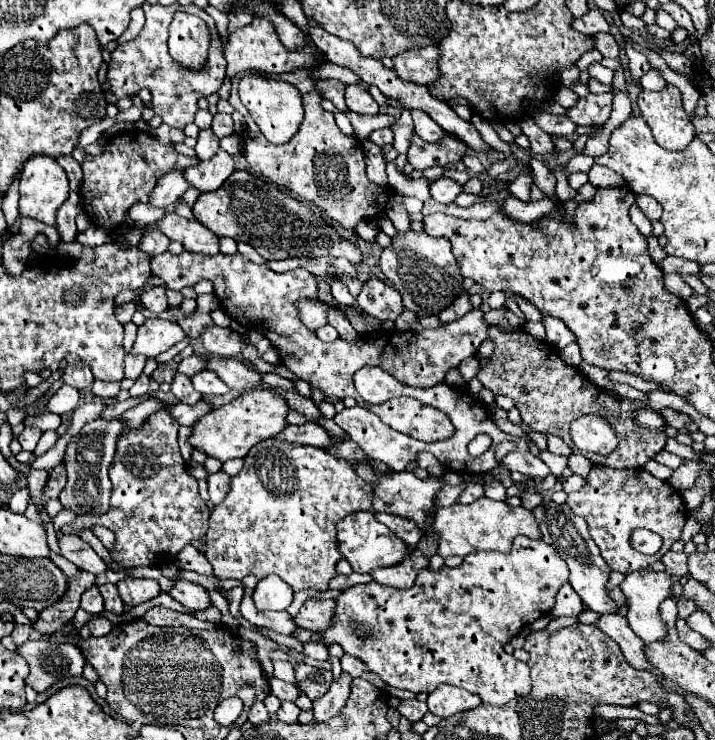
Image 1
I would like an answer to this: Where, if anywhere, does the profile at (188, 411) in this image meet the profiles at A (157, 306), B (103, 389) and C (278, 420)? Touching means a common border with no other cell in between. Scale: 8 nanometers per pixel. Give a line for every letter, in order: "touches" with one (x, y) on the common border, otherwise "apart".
A: apart
B: apart
C: touches (200, 417)

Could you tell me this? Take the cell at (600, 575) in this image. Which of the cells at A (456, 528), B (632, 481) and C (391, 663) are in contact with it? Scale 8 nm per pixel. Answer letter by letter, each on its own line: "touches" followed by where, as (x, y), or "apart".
A: touches (537, 524)
B: touches (590, 535)
C: touches (558, 555)

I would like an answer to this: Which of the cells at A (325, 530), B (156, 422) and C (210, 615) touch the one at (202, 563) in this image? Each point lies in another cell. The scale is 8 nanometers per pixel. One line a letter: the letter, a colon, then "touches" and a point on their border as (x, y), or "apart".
A: touches (209, 562)
B: touches (180, 551)
C: apart

